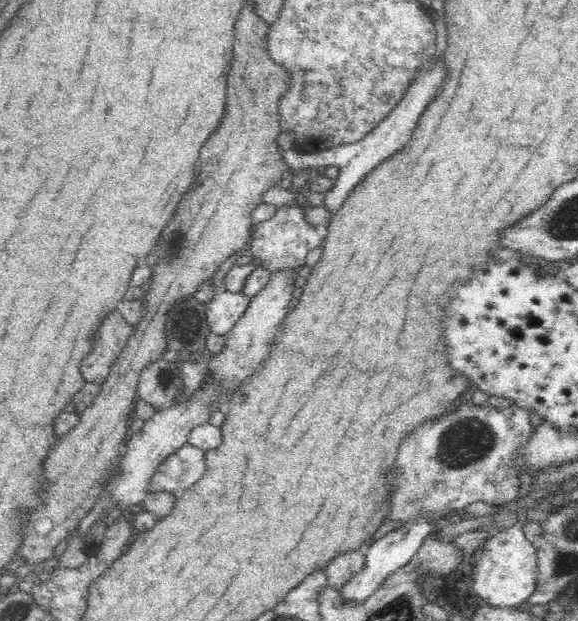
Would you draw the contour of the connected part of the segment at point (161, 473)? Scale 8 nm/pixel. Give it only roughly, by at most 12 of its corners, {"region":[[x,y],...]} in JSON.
{"region":[[188,442],[155,470],[148,491],[178,495],[203,478],[205,450]]}

